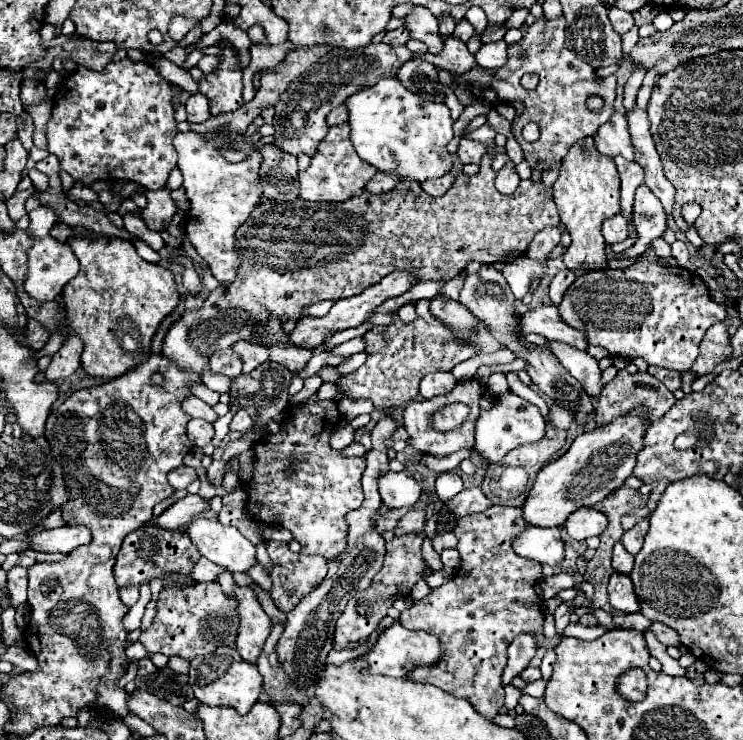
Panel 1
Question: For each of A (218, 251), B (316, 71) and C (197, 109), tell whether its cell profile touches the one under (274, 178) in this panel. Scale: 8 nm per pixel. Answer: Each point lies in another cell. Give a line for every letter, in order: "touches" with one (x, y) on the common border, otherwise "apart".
A: touches (259, 171)
B: touches (283, 150)
C: apart

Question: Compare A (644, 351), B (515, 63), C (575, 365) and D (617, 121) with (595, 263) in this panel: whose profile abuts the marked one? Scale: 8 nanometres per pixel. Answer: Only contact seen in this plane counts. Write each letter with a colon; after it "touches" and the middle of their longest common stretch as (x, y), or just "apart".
A: touches (597, 270)
B: touches (576, 143)
C: apart
D: touches (599, 151)

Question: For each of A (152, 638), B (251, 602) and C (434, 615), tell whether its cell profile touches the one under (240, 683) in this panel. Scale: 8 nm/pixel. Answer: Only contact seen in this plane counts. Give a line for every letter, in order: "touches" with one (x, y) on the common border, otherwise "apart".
A: touches (214, 651)
B: touches (243, 658)
C: apart

